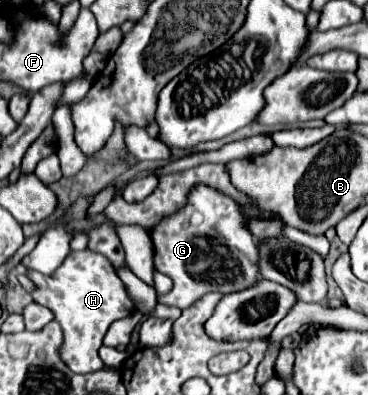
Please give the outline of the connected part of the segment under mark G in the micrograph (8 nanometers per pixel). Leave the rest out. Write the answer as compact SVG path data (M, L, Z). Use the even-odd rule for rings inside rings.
M196 186L190 192L186 210L164 218L152 228L150 238L154 242L154 268L174 282L174 288L166 296L158 296L158 302L184 310L204 294L240 292L262 280L260 252L246 228L240 206L234 206L232 198L208 186Z

